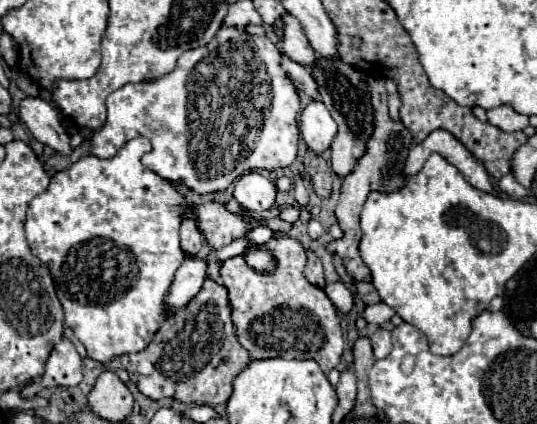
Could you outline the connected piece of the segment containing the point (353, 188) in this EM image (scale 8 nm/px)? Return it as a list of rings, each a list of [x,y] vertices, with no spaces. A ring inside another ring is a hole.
[[[372,80],[370,82],[372,88],[372,108],[374,108],[374,134],[368,140],[368,150],[366,154],[358,160],[356,168],[352,174],[348,174],[342,180],[342,190],[340,190],[340,200],[336,206],[336,218],[338,224],[344,232],[344,236],[340,240],[332,240],[326,250],[330,250],[332,254],[338,254],[348,270],[348,274],[356,280],[356,282],[370,282],[370,272],[366,268],[366,264],[362,262],[360,254],[358,254],[358,242],[360,242],[360,212],[362,206],[366,202],[366,196],[372,190],[386,190],[386,192],[394,192],[398,188],[404,186],[404,176],[402,176],[402,168],[408,156],[408,150],[412,146],[412,136],[406,130],[406,126],[402,122],[392,122],[388,116],[388,94],[384,88],[384,80]]]

